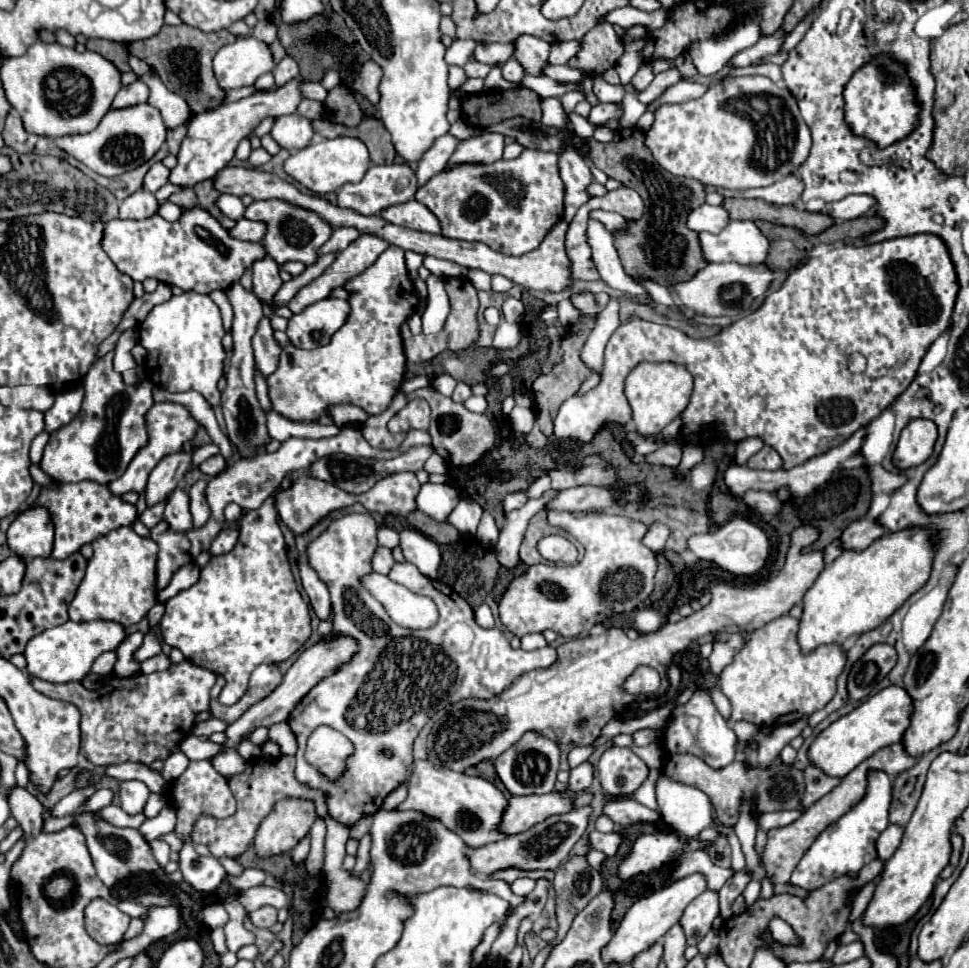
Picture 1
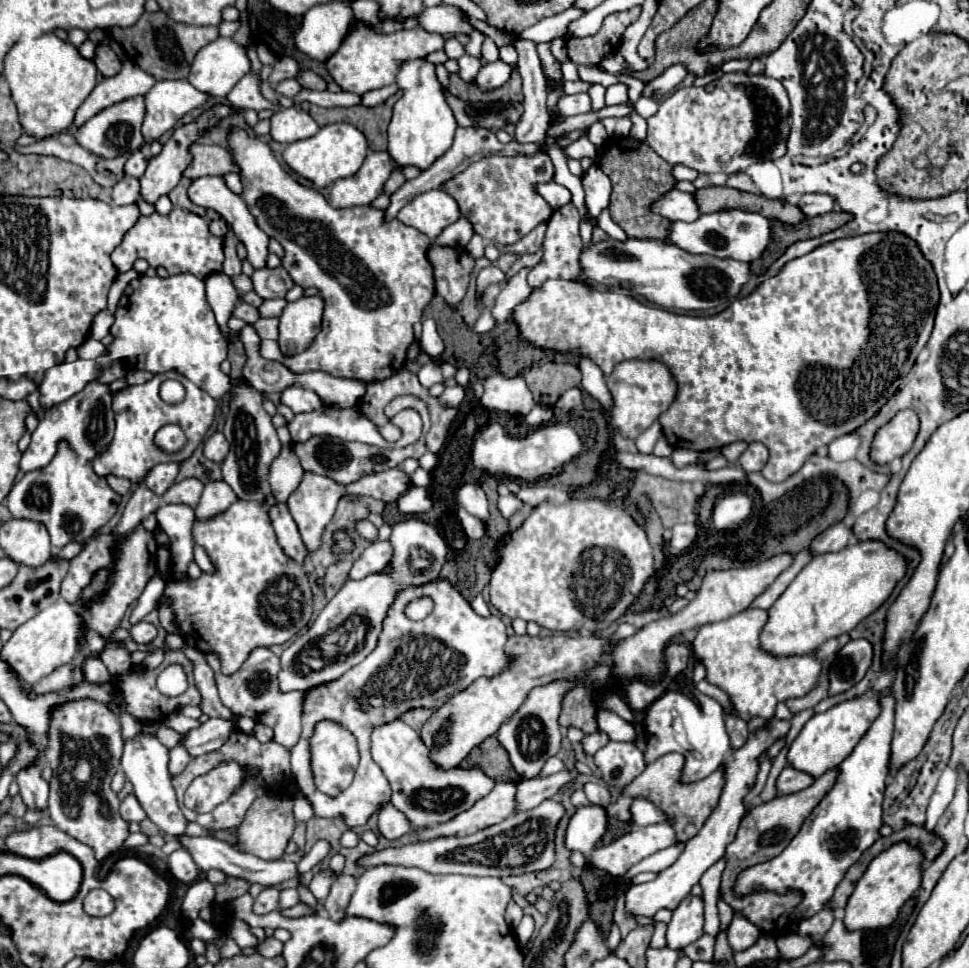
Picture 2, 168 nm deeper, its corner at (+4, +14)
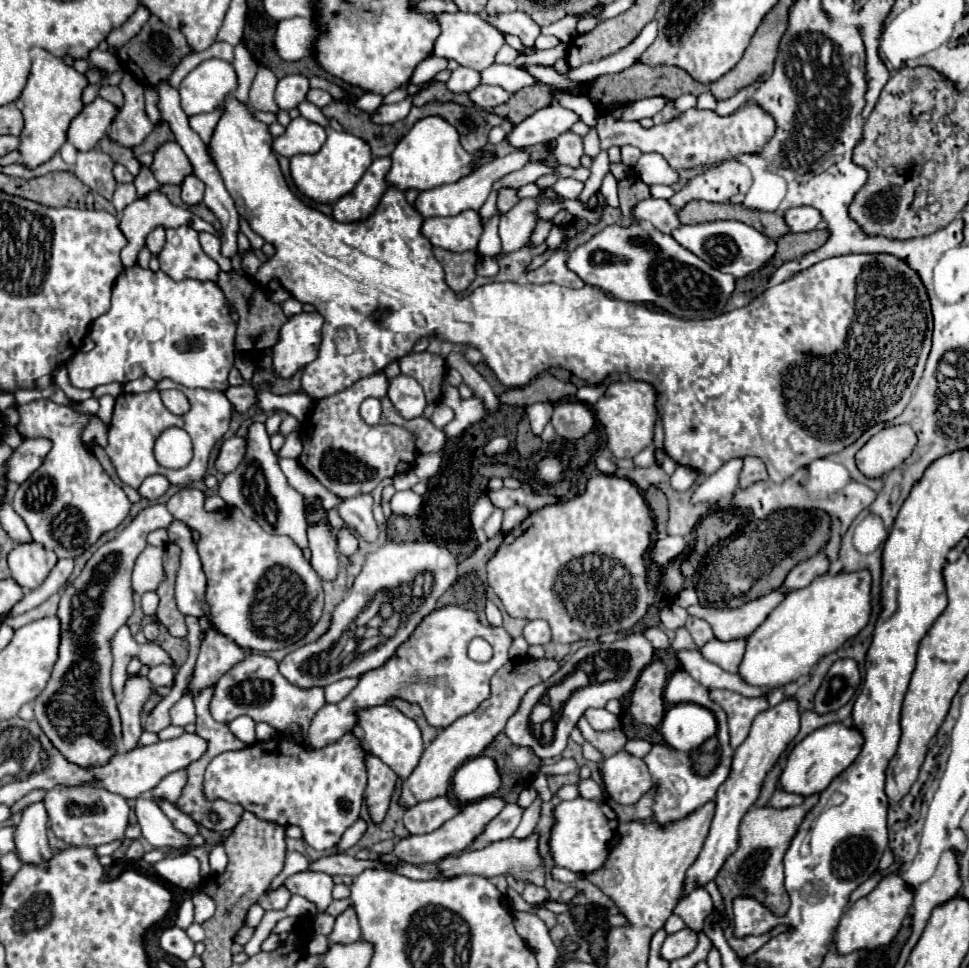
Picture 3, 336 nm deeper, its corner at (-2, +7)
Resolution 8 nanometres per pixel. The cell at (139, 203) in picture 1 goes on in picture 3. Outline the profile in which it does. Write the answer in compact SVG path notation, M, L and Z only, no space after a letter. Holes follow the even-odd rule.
M118 184L118 186L116 186L112 204L114 204L114 208L116 208L118 214L120 214L130 202L134 202L134 200L136 200L136 188L134 188L134 184Z

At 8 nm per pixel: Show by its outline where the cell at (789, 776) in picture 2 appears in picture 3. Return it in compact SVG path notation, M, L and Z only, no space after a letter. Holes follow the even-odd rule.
M776 790L776 792L772 794L772 798L768 800L768 806L770 806L770 808L790 808L790 806L800 806L802 802L804 802L802 796L786 794L786 792Z

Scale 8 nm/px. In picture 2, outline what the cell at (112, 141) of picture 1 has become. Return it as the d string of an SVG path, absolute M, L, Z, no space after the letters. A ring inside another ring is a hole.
M130 97L126 101L120 101L118 105L110 105L102 109L102 113L96 113L86 121L86 125L70 127L68 133L76 139L78 145L84 149L90 149L90 153L98 153L98 157L118 157L126 153L134 153L144 143L142 137L142 121L144 121L144 97Z

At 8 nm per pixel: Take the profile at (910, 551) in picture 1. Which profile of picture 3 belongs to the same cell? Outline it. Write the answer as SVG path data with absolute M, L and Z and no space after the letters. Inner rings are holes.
M870 572L824 574L802 590L788 594L748 636L738 676L760 688L782 688L806 676L826 654L854 638L870 620Z

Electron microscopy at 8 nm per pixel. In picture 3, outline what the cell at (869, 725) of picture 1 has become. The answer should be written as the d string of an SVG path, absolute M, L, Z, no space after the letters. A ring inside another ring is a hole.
M834 722L814 730L802 742L798 742L788 754L786 766L778 776L778 788L782 792L800 794L804 798L820 794L840 772L844 772L844 768L848 768L856 760L856 756L860 754L860 746L862 746L860 732L842 722Z

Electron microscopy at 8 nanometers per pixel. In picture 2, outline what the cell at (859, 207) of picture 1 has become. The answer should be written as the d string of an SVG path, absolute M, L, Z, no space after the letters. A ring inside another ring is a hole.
M810 193L810 195L802 195L798 207L804 211L806 217L816 217L830 213L836 207L836 201L826 193Z

